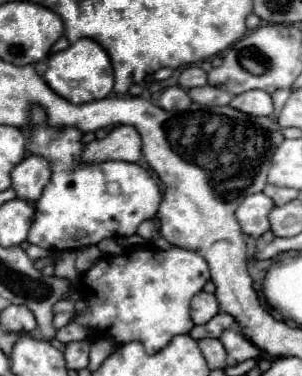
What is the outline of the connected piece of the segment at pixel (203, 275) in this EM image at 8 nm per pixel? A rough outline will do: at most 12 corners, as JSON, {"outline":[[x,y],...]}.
{"outline":[[133,247],[81,277],[73,321],[153,355],[191,331],[197,251]]}

